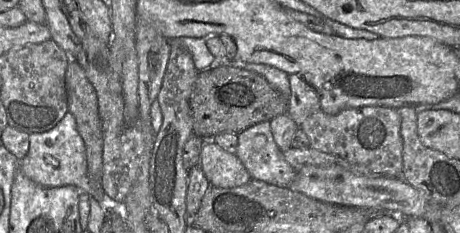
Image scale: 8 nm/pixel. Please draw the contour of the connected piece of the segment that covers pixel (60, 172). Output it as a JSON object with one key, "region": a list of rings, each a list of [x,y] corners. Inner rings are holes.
{"region":[[[68,111],[61,121],[49,131],[29,134],[29,150],[20,162],[20,170],[33,182],[44,187],[72,185],[81,192],[89,194],[98,202],[108,202],[102,186],[88,174],[85,145],[80,136],[76,120]]]}

